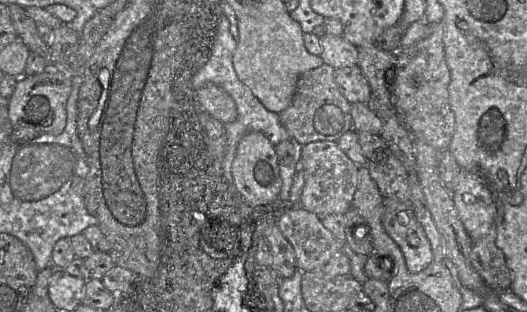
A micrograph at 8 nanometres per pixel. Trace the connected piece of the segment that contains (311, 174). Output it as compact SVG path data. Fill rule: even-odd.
M317 141L303 145L300 159L304 169L304 187L299 206L319 218L331 214L345 214L352 207L359 166L332 141Z

